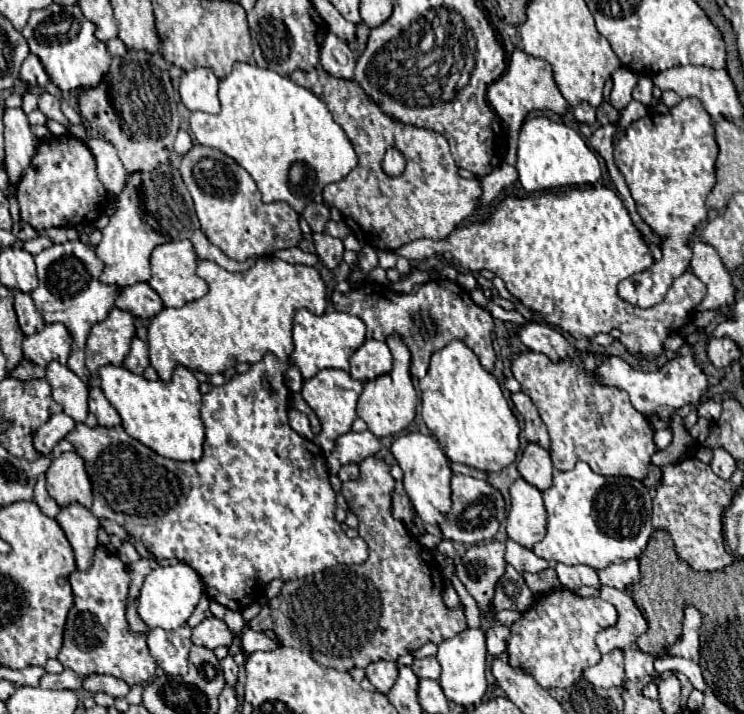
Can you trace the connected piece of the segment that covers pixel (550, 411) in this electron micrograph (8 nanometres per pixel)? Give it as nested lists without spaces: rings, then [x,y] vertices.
[[[529,350],[513,360],[511,368],[549,430],[551,458],[557,470],[569,470],[583,460],[597,474],[643,480],[651,456],[655,454],[653,430],[649,420],[629,404],[627,392],[619,388],[601,388],[601,384],[591,378],[589,372],[597,366],[597,360],[601,360],[601,356],[577,352],[569,360],[553,364],[545,354]]]

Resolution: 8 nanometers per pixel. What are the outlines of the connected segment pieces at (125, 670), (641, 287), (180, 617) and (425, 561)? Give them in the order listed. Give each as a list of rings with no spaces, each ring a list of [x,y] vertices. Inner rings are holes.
[[[95,548],[89,570],[73,570],[69,576],[73,586],[73,606],[67,614],[63,632],[63,648],[57,660],[81,676],[109,674],[125,680],[129,686],[147,682],[155,676],[157,662],[149,654],[147,634],[137,634],[125,620],[125,604],[129,598],[129,568],[115,552]]]
[[[683,98],[675,108],[671,108],[667,114],[647,114],[645,118],[639,118],[635,122],[631,122],[621,138],[615,144],[615,164],[621,170],[631,196],[637,204],[637,212],[639,216],[645,220],[645,224],[651,226],[651,230],[659,236],[665,238],[661,250],[663,250],[663,260],[655,262],[651,268],[647,268],[645,272],[633,274],[627,280],[623,280],[619,284],[619,296],[639,308],[649,308],[659,304],[665,294],[667,288],[673,284],[675,278],[679,278],[691,262],[691,252],[689,252],[689,236],[693,234],[695,226],[699,226],[701,222],[707,220],[707,208],[705,208],[705,198],[711,192],[711,188],[715,186],[715,160],[719,154],[719,146],[715,142],[714,127],[711,122],[711,116],[707,114],[707,110],[703,108],[699,98]]]
[[[187,564],[159,566],[159,568],[151,570],[151,574],[143,582],[137,612],[149,628],[159,626],[163,630],[175,630],[187,622],[187,618],[193,614],[193,610],[201,598],[203,598],[203,586],[201,586],[197,572],[191,566],[187,566]]]
[[[369,456],[359,464],[359,478],[343,482],[341,494],[345,496],[349,510],[359,518],[359,536],[369,546],[369,558],[363,564],[343,566],[333,570],[323,570],[303,580],[291,580],[289,586],[289,614],[281,612],[281,596],[271,600],[261,612],[249,622],[249,626],[257,632],[273,630],[277,640],[283,646],[297,648],[301,652],[311,654],[319,666],[341,666],[339,670],[349,670],[353,666],[369,666],[369,662],[379,660],[397,660],[399,656],[409,654],[411,650],[421,648],[429,640],[433,644],[441,644],[447,638],[463,632],[467,628],[463,608],[445,608],[443,604],[443,574],[433,558],[433,554],[421,546],[409,532],[405,532],[405,524],[395,520],[391,514],[391,492],[395,486],[393,476],[389,474],[389,466],[377,458]]]

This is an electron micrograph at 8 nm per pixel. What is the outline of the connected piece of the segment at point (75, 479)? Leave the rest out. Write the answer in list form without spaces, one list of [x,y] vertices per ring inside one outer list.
[[[63,452],[51,462],[47,470],[47,492],[59,506],[79,502],[89,508],[93,502],[91,482],[85,462],[77,452]]]

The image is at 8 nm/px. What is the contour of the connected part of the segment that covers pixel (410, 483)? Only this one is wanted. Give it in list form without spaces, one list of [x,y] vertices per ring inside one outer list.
[[[403,434],[399,436],[393,446],[391,446],[393,456],[397,458],[401,470],[405,472],[403,484],[405,484],[405,492],[409,494],[415,512],[419,514],[419,518],[425,524],[431,526],[441,526],[447,516],[451,514],[451,468],[449,468],[449,460],[443,454],[443,450],[439,448],[437,440],[431,436],[423,436],[423,434]]]

